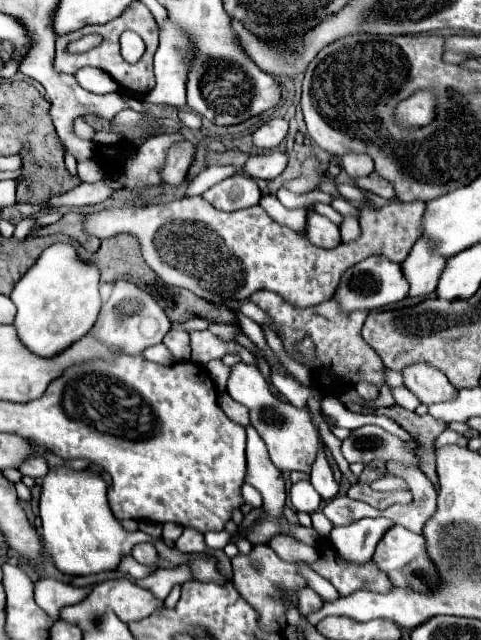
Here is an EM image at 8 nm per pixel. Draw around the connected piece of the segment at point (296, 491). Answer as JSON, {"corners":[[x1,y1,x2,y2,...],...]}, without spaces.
{"corners":[[307,480,293,484,291,490,289,490,289,496,291,496,293,508,299,510,299,512,313,514,321,508,321,496,315,492,315,488]]}

